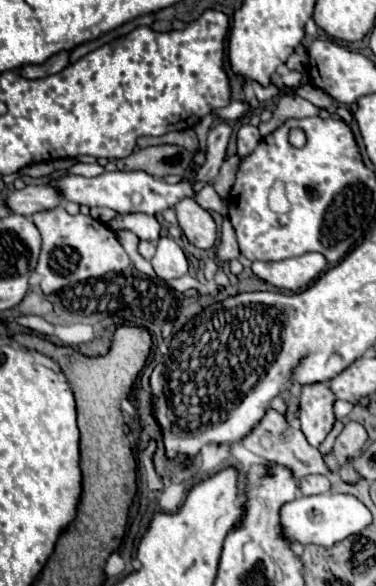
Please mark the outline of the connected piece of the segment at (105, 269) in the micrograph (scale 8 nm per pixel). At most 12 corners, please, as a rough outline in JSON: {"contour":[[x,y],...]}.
{"contour":[[64,207],[34,213],[44,293],[118,273],[112,227]]}

